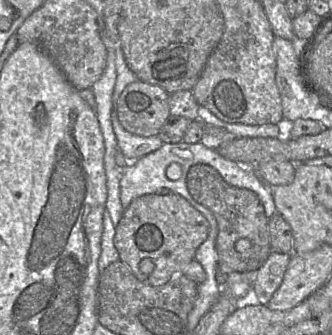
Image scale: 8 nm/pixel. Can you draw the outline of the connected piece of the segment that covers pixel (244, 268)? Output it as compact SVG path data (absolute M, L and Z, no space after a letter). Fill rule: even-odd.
M202 164L190 167L187 173L187 188L194 200L207 207L217 220L218 267L223 271L257 272L272 250L268 229L269 218L256 193L227 184L214 168ZM241 238L251 241L248 256L242 256L235 248L236 242Z

